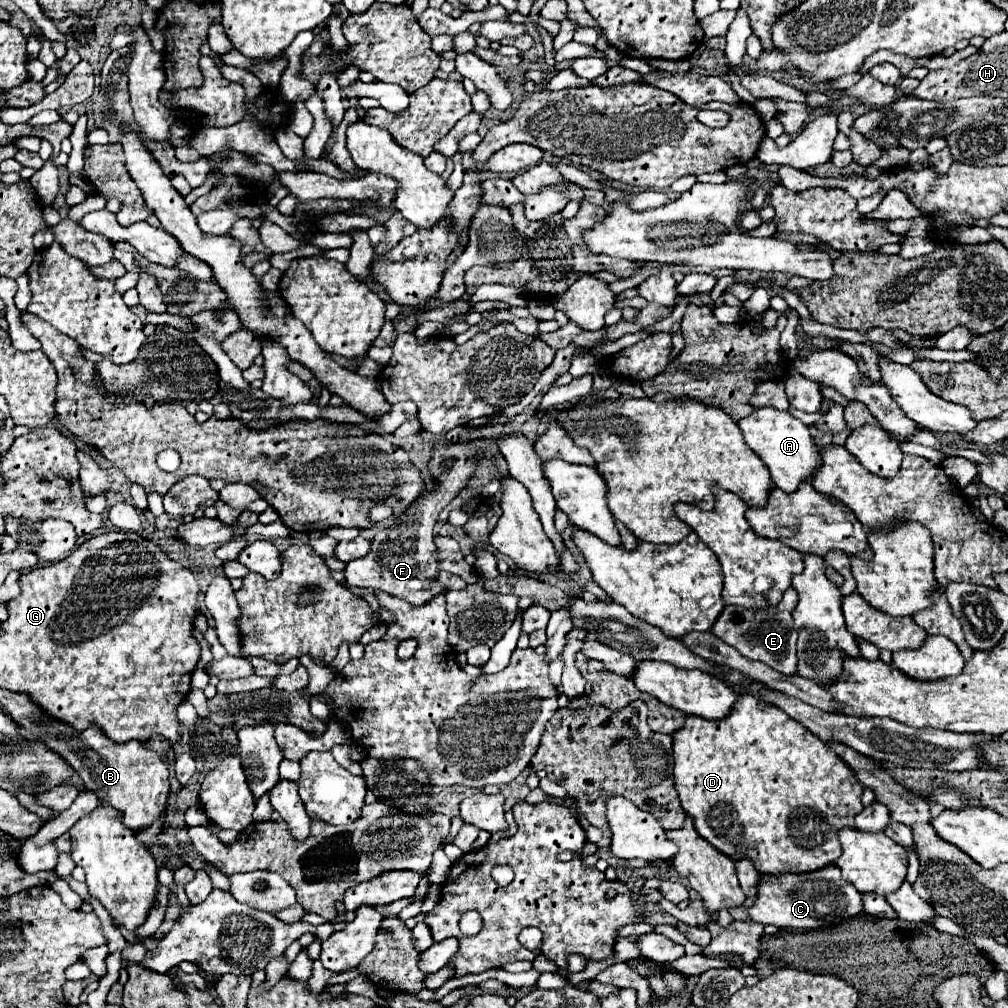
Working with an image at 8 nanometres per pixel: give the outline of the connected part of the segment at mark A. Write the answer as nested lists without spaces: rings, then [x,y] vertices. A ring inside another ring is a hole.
[[[757,408],[749,418],[739,420],[739,428],[749,448],[757,452],[757,456],[769,468],[775,486],[783,492],[795,492],[801,482],[813,478],[823,462],[819,456],[819,446],[813,442],[809,428],[801,420],[793,418],[789,412],[781,412],[775,408]]]

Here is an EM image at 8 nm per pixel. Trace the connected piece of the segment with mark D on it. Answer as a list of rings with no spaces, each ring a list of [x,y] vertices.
[[[749,694],[739,696],[731,714],[727,718],[723,718],[721,722],[705,720],[699,716],[687,716],[683,728],[673,734],[673,756],[675,756],[675,788],[679,792],[685,814],[689,818],[693,818],[693,826],[695,826],[697,834],[701,838],[705,838],[709,844],[713,844],[721,854],[725,854],[733,860],[749,858],[753,862],[755,870],[761,872],[761,876],[765,876],[765,874],[777,876],[777,874],[785,874],[785,872],[801,874],[801,872],[819,870],[821,866],[835,864],[837,858],[841,856],[841,844],[839,844],[837,832],[841,828],[849,828],[849,818],[855,818],[863,810],[863,804],[861,804],[863,786],[857,782],[857,778],[853,776],[849,766],[841,758],[837,758],[837,754],[829,752],[825,742],[821,742],[815,734],[805,730],[805,726],[801,726],[799,722],[793,722],[793,718],[789,718],[789,714],[785,714],[781,708],[759,702],[755,696],[749,696]]]

